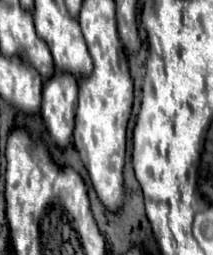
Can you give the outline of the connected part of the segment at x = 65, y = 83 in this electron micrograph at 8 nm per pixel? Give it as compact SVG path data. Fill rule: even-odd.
M55 72L43 86L41 116L59 148L71 144L71 132L75 122L77 80L67 72Z

